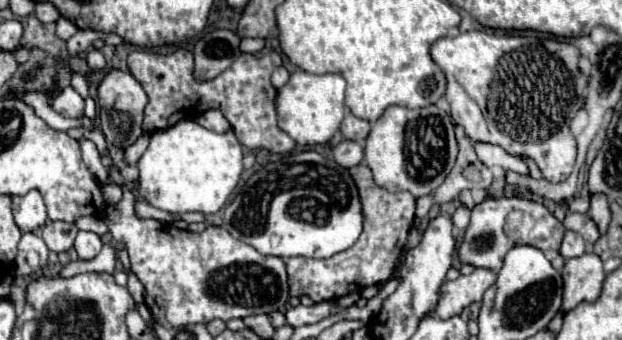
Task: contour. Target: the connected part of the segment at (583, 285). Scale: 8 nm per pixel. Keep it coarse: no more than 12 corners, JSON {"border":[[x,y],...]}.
{"border":[[597,254],[563,266],[563,312],[599,298],[605,270]]}

